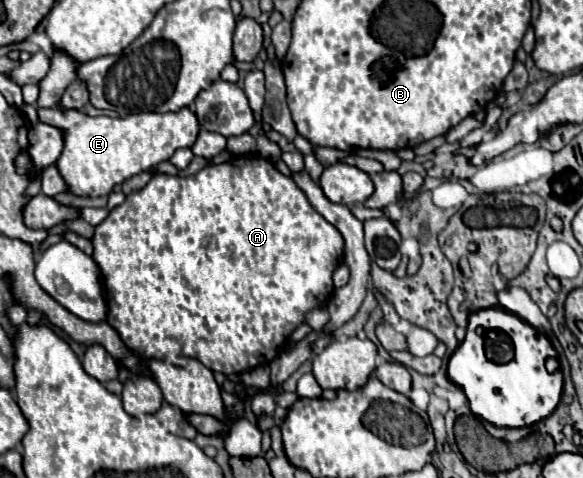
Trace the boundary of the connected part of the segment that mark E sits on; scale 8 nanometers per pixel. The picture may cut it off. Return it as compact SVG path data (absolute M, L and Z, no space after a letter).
M38 108L40 122L56 126L64 134L64 148L56 162L56 168L66 184L66 190L76 196L106 196L116 184L122 184L134 174L154 168L168 160L174 150L190 148L198 136L196 114L190 108L178 112L142 112L126 118L110 116L86 116L80 110Z

